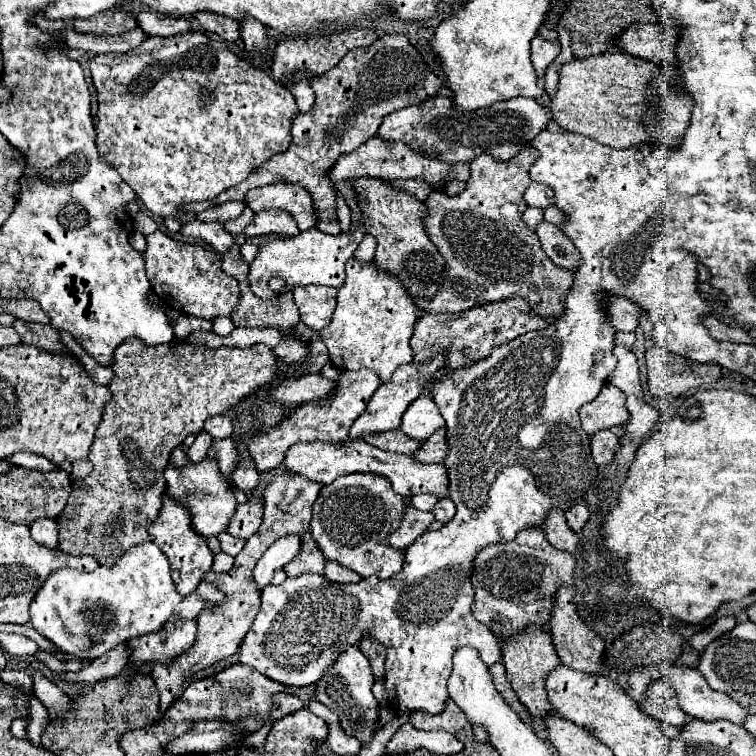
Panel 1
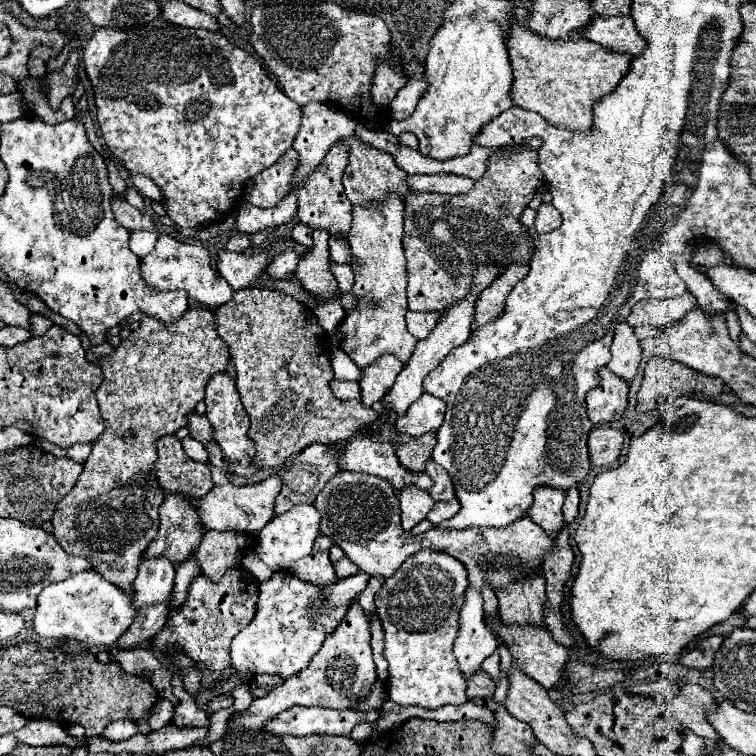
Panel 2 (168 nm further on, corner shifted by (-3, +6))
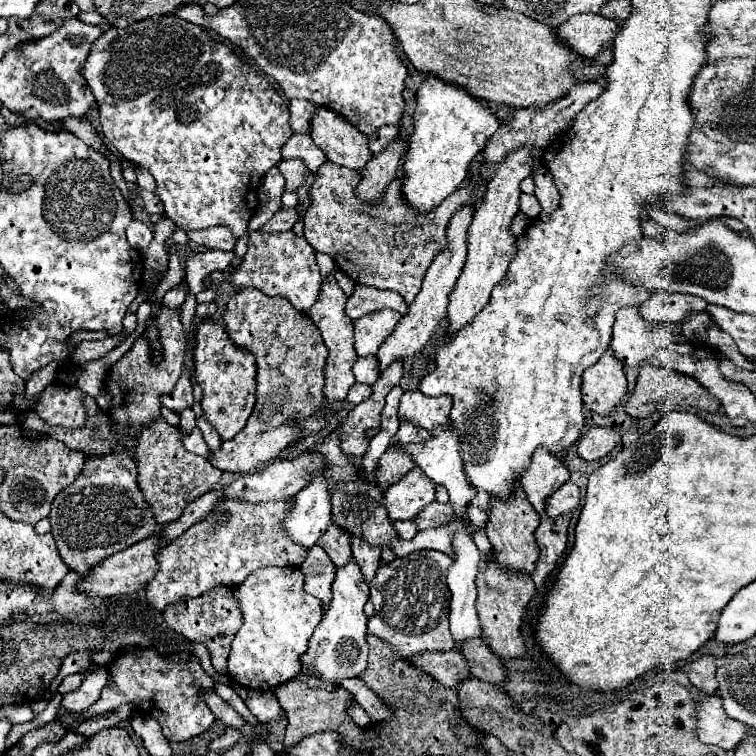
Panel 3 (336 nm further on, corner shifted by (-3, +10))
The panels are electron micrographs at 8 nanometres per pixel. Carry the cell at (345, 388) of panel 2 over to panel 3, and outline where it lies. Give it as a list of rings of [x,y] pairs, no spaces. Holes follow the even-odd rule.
[[[354,383],[346,395],[346,403],[348,405],[358,405],[362,401],[366,401],[372,395],[372,387],[364,385],[364,383]]]

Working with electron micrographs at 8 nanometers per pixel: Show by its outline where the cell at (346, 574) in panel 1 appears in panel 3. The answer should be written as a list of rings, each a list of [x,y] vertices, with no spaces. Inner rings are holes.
[[[330,525],[326,533],[316,541],[322,545],[322,549],[328,553],[332,563],[336,567],[344,567],[352,559],[352,547],[350,547],[350,537],[348,533],[342,533],[340,527]]]

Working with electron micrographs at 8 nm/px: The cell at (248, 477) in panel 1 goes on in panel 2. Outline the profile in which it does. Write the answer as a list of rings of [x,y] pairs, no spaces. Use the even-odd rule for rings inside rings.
[[[220,371],[220,373],[212,375],[212,379],[206,385],[204,403],[206,403],[206,417],[208,417],[212,431],[214,431],[214,441],[220,445],[224,455],[230,457],[232,463],[240,463],[240,465],[248,467],[250,459],[254,455],[254,443],[248,439],[250,419],[248,419],[248,413],[240,401],[238,391],[236,391],[236,383],[228,371]]]

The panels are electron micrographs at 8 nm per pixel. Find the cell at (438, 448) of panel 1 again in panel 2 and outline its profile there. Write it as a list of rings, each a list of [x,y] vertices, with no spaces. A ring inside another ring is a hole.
[[[426,433],[418,439],[410,439],[408,443],[402,443],[396,447],[396,457],[400,465],[412,473],[422,473],[426,461],[432,455],[432,449],[436,445],[436,435]]]

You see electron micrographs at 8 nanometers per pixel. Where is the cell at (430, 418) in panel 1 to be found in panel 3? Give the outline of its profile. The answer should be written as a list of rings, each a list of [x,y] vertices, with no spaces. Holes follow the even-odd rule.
[[[406,391],[400,399],[398,419],[410,421],[418,427],[424,427],[428,431],[448,425],[448,413],[452,407],[450,397],[428,397],[420,391]]]

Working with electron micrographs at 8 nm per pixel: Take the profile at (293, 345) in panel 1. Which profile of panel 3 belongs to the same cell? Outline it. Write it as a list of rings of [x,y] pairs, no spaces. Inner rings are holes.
[[[254,287],[241,288],[228,303],[224,323],[230,341],[256,357],[256,405],[244,431],[224,441],[220,451],[212,451],[210,463],[222,471],[244,475],[292,447],[302,431],[298,429],[298,421],[310,419],[322,409],[338,413],[346,403],[326,399],[324,367],[328,349],[314,321],[306,313],[296,311],[288,299],[264,295]]]

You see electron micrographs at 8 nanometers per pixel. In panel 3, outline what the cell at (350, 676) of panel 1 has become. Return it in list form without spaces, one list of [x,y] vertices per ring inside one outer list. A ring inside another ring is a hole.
[[[350,561],[344,567],[336,569],[336,579],[332,583],[332,601],[324,611],[320,625],[308,641],[308,651],[302,655],[302,671],[296,675],[308,689],[318,689],[322,681],[338,685],[342,679],[358,679],[366,671],[368,659],[368,641],[366,641],[366,623],[362,607],[368,601],[368,587],[364,583],[364,575],[360,567]],[[306,669],[316,669],[316,673],[308,675]]]

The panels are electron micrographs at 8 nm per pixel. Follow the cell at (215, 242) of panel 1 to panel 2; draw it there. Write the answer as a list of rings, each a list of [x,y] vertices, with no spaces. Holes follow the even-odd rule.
[[[232,233],[226,241],[226,249],[228,251],[238,251],[238,253],[244,253],[246,249],[250,249],[252,243],[250,243],[250,237],[246,233]]]

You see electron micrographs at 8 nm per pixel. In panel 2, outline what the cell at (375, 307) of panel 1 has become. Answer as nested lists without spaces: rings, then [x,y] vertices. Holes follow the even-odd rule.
[[[390,193],[382,203],[368,203],[352,209],[352,229],[348,245],[352,251],[352,269],[356,283],[352,287],[358,297],[358,307],[348,313],[340,323],[342,351],[364,369],[374,363],[382,353],[394,353],[404,363],[410,359],[418,339],[406,329],[404,313],[406,305],[406,257],[402,249],[402,223],[404,223],[404,201],[398,193]]]

